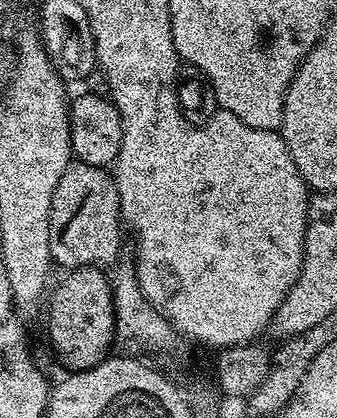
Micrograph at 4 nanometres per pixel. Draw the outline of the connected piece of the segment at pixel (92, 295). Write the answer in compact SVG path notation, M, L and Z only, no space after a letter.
M80 266L70 271L67 279L55 290L51 298L51 319L47 322L47 334L55 354L68 367L68 371L92 370L98 362L112 353L111 341L116 341L115 304L113 286L103 275L102 269Z

